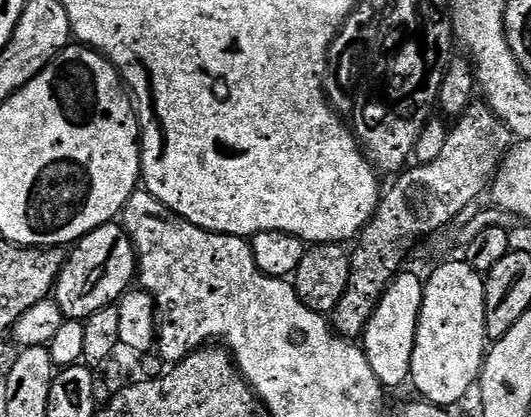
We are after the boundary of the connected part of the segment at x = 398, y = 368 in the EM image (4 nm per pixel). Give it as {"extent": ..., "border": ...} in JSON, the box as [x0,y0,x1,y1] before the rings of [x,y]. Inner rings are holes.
{"extent":[360,269,424,389],"border":[[[406,269],[391,281],[386,287],[385,294],[382,295],[382,302],[378,303],[365,331],[360,336],[360,346],[366,352],[368,361],[372,365],[372,371],[376,373],[376,377],[387,389],[398,387],[402,382],[405,384],[410,378],[416,329],[418,328],[418,318],[424,297],[424,286],[422,285],[415,288],[402,287],[405,283],[412,282],[413,279],[413,273]],[[393,299],[394,304],[391,307],[386,307]]]}

